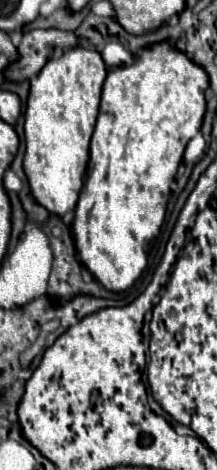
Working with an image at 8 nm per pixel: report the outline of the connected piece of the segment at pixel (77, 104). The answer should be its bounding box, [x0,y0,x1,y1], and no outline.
[23,47,107,215]

